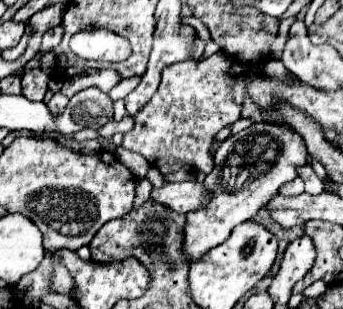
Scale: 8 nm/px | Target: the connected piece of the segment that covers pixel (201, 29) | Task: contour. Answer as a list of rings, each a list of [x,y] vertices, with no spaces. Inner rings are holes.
[[[182,17],[183,23],[192,26],[200,39],[207,41],[210,39],[210,33],[206,25],[196,17]]]

